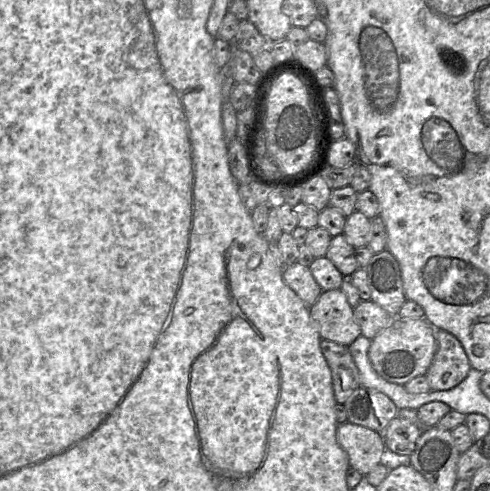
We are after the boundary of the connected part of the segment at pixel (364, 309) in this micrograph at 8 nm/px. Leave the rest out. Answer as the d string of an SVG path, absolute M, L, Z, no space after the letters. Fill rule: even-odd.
M371 300L361 301L353 308L353 315L361 334L369 340L387 328L396 318Z

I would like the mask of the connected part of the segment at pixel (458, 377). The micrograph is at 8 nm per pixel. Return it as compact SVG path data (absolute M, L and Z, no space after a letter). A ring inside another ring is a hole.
M436 329L436 342L437 350L425 376L432 391L450 390L466 378L472 366L454 335Z

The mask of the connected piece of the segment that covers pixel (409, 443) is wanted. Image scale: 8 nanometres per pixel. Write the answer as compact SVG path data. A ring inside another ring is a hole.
M396 416L382 432L386 449L401 455L410 455L423 429L407 419Z

